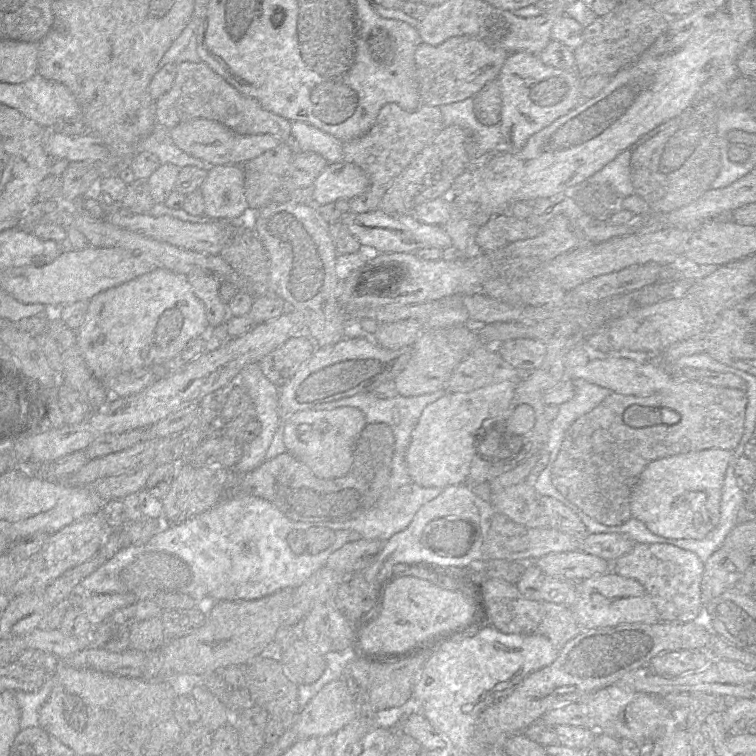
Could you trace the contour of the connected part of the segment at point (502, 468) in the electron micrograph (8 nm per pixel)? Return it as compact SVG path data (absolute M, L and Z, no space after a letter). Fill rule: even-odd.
M476 447L476 454L473 458L467 484L477 485L483 482L491 482L501 474L508 472L518 466L517 458L511 453L511 447L507 450L509 457L506 459L498 459L479 453Z

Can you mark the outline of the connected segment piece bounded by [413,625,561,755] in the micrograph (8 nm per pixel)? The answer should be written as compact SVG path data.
M487 625L474 636L445 642L432 651L414 686L414 705L451 742L455 752L479 754L489 748L476 740L475 729L480 714L487 707L510 695L527 675L551 665L557 659L560 649L541 635L506 634Z

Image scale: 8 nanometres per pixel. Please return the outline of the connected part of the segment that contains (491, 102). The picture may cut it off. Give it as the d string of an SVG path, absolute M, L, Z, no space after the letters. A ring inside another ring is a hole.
M493 80L487 83L474 96L474 112L484 125L500 124L502 111L502 95L499 83Z

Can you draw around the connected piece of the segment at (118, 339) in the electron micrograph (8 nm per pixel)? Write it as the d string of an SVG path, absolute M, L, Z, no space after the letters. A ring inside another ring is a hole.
M155 268L148 273L138 276L116 287L102 291L92 297L89 300L88 309L84 320L76 331L76 336L78 347L88 368L94 377L103 384L104 381L107 381L110 377L116 374L139 370L141 368L150 368L154 364L160 364L178 358L179 354L190 340L197 337L206 336L210 328L211 327L209 326L206 318L204 305L195 296L192 286L188 282L186 275L178 274L164 268Z

